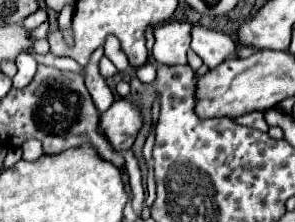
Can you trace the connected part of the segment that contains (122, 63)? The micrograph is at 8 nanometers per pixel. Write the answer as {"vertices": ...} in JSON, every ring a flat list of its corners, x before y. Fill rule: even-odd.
{"vertices":[[109,37,109,39,106,39,104,55,111,60,119,71,125,71,125,69,129,67,129,61,127,61,127,57,123,53,120,42,116,37]]}

